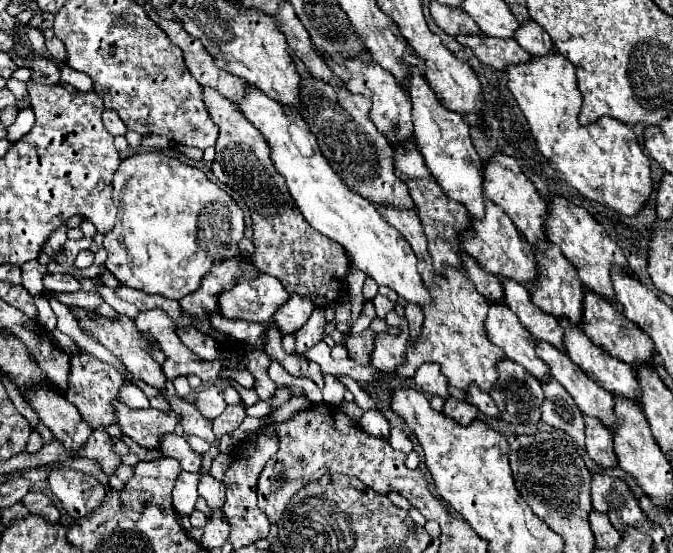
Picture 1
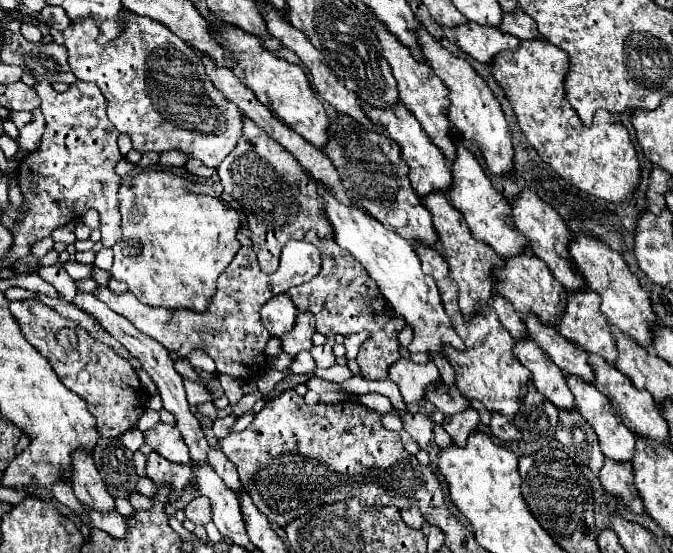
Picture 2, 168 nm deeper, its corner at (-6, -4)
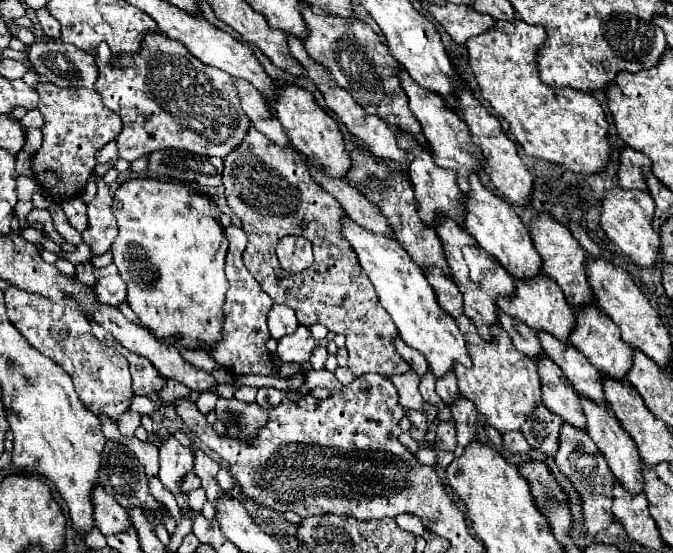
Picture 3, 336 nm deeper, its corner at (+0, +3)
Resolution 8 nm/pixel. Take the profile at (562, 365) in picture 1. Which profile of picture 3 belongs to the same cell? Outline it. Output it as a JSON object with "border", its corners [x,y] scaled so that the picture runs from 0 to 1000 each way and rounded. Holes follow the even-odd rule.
{"border":[[[862,714],[862,732],[868,740],[868,750],[874,758],[871,765],[871,779],[877,787],[877,794],[886,801],[886,808],[892,812],[892,819],[897,823],[897,830],[903,834],[909,855],[915,859],[915,866],[921,866],[921,873],[939,888],[939,892],[951,892],[954,888],[954,855],[951,855],[951,844],[954,844],[954,830],[948,823],[948,812],[942,805],[942,797],[936,794],[936,787],[924,776],[921,761],[915,758],[915,750],[903,740],[903,736],[895,736],[889,729],[883,729],[877,718],[871,714]]]}

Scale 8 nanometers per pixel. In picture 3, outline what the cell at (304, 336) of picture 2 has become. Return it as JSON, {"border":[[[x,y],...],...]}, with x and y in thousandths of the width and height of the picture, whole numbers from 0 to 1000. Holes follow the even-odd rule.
{"border":[[[443,588],[443,595],[434,606],[425,606],[419,613],[413,613],[413,635],[410,642],[422,653],[422,656],[455,656],[461,649],[461,638],[470,624],[481,624],[475,617],[470,617],[461,602],[458,591]]]}

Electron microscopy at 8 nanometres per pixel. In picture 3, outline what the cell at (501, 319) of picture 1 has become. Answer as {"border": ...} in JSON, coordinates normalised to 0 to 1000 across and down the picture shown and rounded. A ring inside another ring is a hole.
{"border":[[[799,642],[796,660],[805,689],[805,729],[811,732],[811,740],[856,772],[868,772],[871,754],[865,747],[859,711],[853,707],[847,689],[841,689],[835,667],[829,667],[829,660],[811,642]]]}

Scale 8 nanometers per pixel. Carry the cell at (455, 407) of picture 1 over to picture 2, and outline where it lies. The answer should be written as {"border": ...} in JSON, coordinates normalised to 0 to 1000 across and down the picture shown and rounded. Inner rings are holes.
{"border":[[[698,738],[692,745],[684,745],[684,749],[660,756],[657,774],[672,788],[672,803],[689,807],[692,796],[695,796],[695,788],[710,774],[710,767],[713,767],[710,745]]]}

